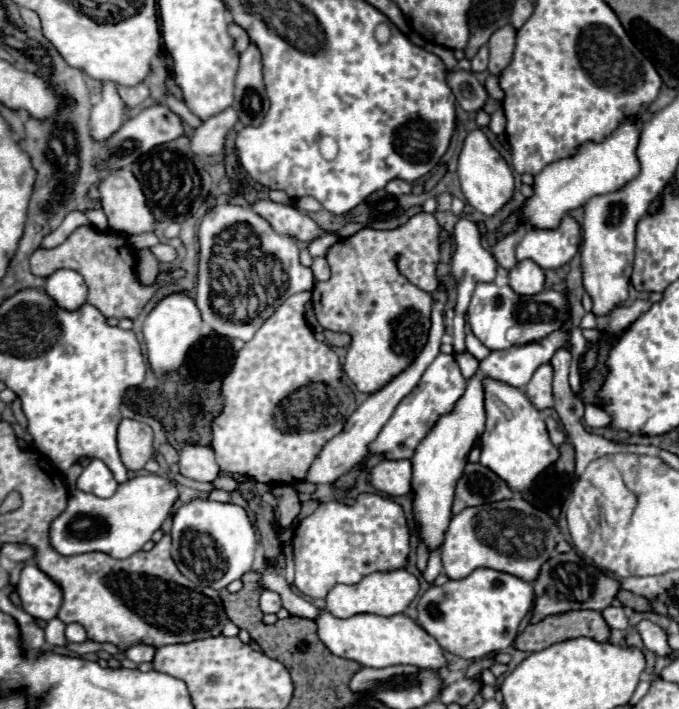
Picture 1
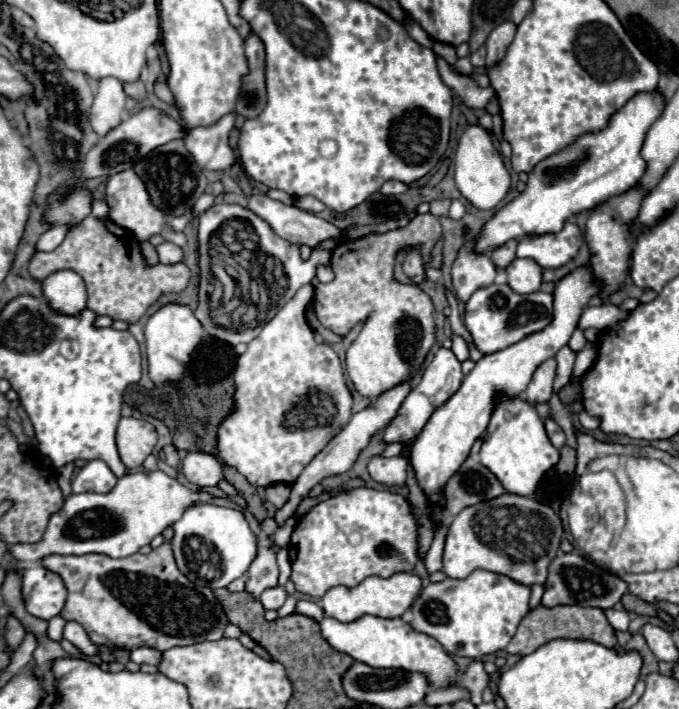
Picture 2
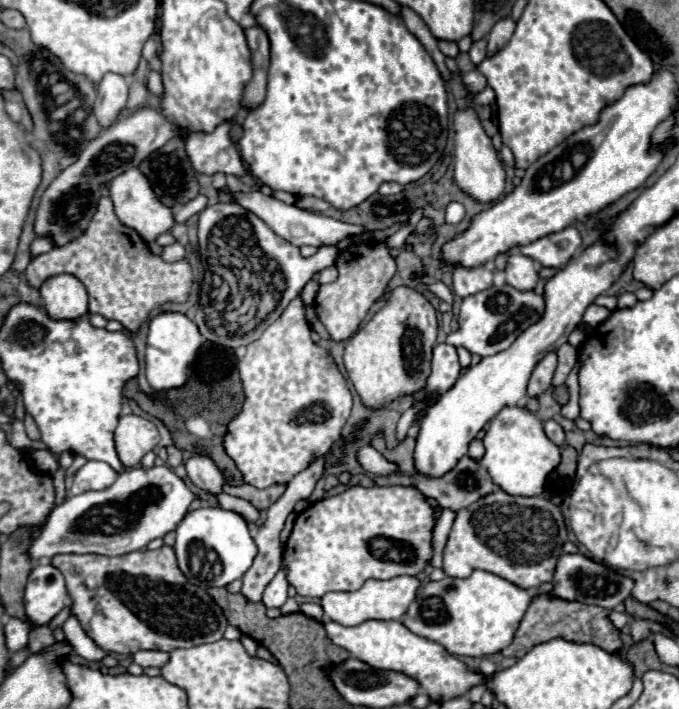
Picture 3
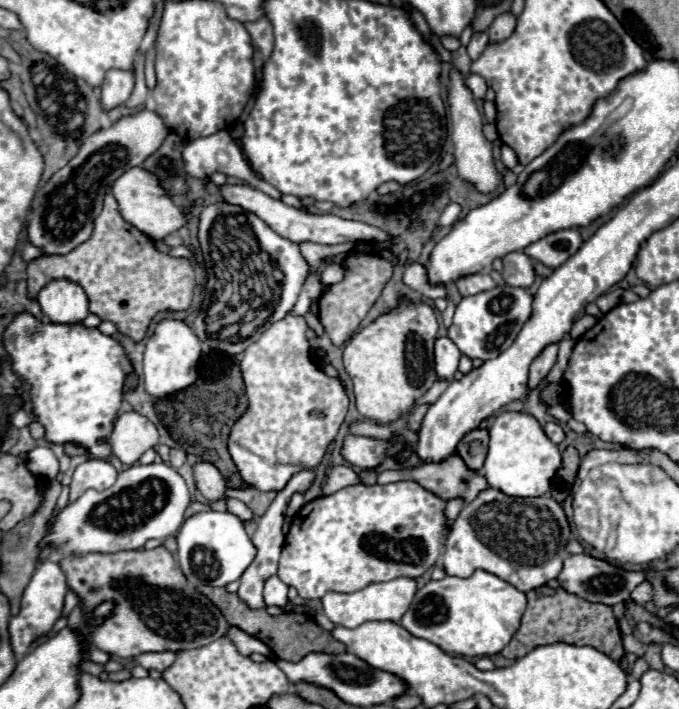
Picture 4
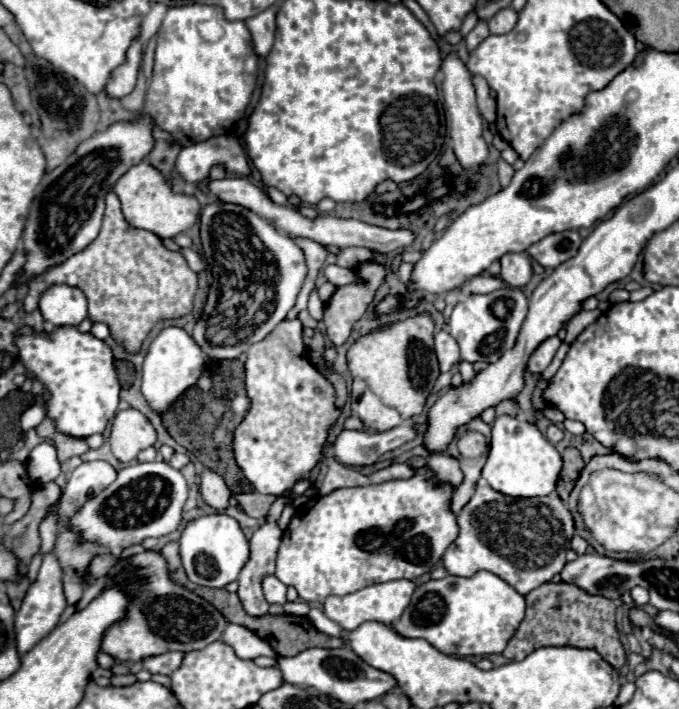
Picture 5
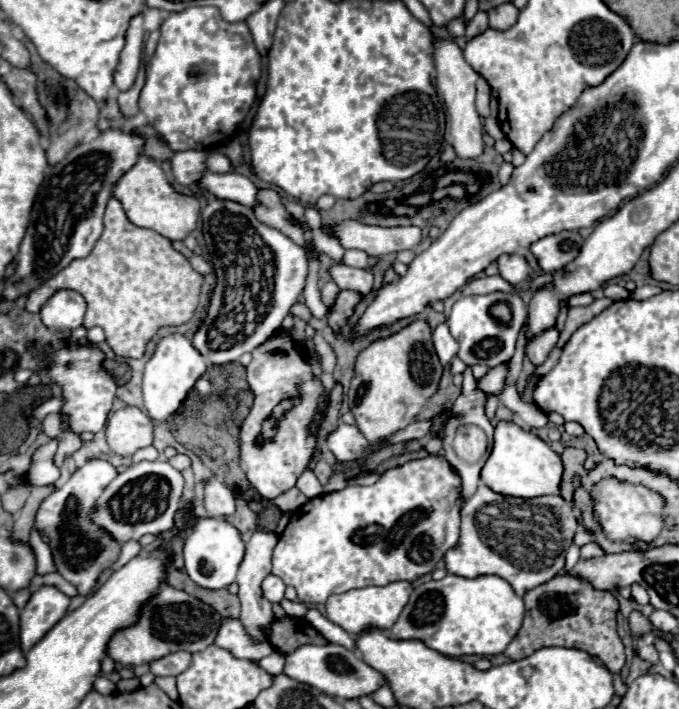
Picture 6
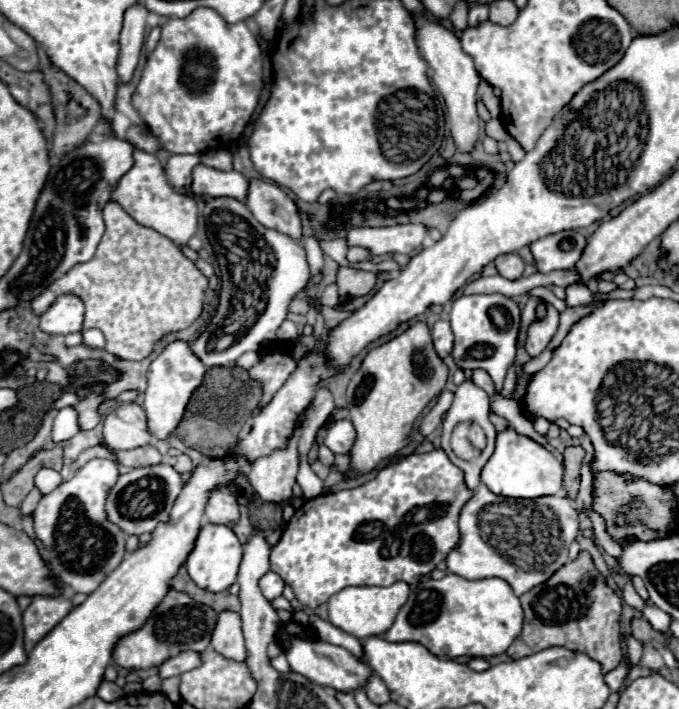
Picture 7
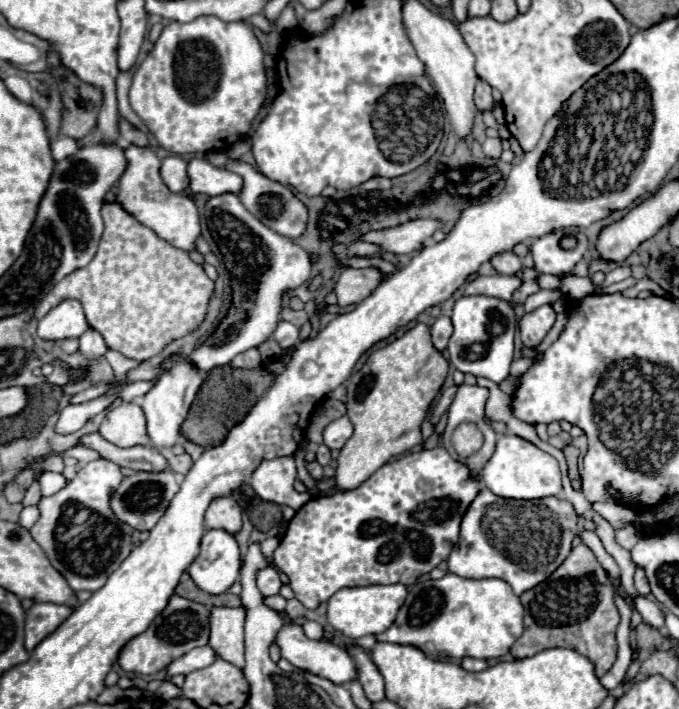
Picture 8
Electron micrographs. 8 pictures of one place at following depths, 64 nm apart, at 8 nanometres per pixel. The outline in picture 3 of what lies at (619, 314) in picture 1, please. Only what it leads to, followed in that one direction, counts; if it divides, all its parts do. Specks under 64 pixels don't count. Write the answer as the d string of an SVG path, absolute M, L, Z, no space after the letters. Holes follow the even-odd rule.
M590 304L590 306L586 308L586 312L584 312L584 318L582 318L582 322L590 324L590 326L594 328L594 326L602 324L602 322L604 322L604 320L606 320L610 314L612 314L612 312L610 312L608 308L602 308L602 306Z

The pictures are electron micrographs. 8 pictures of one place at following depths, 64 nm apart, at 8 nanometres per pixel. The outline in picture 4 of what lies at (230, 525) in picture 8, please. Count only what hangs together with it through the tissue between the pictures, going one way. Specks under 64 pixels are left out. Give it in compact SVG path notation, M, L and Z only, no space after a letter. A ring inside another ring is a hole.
M198 462L194 466L194 478L196 478L196 486L198 486L200 494L208 502L226 498L226 482L216 466L212 466L208 462Z

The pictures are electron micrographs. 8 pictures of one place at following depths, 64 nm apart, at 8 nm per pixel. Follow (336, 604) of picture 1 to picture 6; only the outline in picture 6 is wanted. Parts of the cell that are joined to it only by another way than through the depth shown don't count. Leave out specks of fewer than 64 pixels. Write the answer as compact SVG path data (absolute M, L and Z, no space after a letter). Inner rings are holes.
M392 582L388 586L366 586L366 588L348 590L344 594L336 594L328 598L326 614L328 614L328 620L332 620L334 624L338 624L340 628L344 628L354 636L360 636L368 628L378 628L386 632L398 620L402 608L410 598L410 592L412 592L410 582Z

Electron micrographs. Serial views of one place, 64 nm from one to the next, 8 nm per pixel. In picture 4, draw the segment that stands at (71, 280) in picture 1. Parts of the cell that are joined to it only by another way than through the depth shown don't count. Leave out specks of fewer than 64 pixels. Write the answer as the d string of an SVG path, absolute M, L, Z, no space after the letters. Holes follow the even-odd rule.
M52 280L40 290L38 304L54 324L76 324L88 316L86 292L70 280Z

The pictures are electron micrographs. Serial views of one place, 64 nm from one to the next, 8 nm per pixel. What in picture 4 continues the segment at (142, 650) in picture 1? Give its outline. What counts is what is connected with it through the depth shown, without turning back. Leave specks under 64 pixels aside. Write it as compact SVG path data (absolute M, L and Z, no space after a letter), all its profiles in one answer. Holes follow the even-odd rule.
M148 652L136 658L136 662L146 670L158 670L158 672L164 672L166 668L170 668L174 660L176 660L176 652Z

